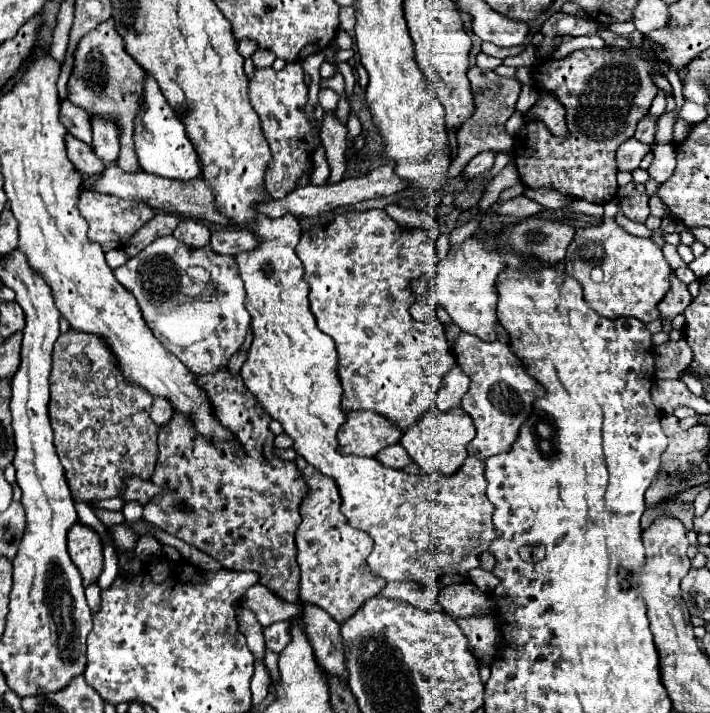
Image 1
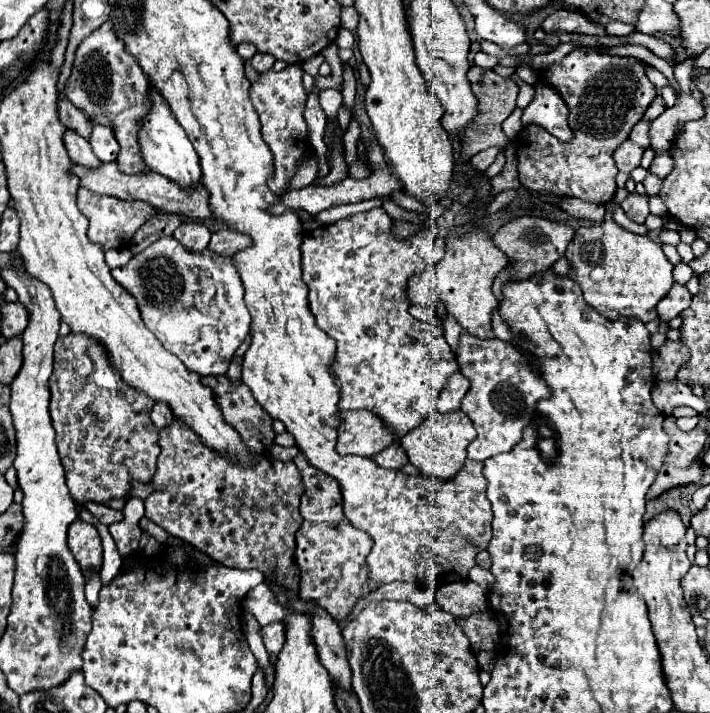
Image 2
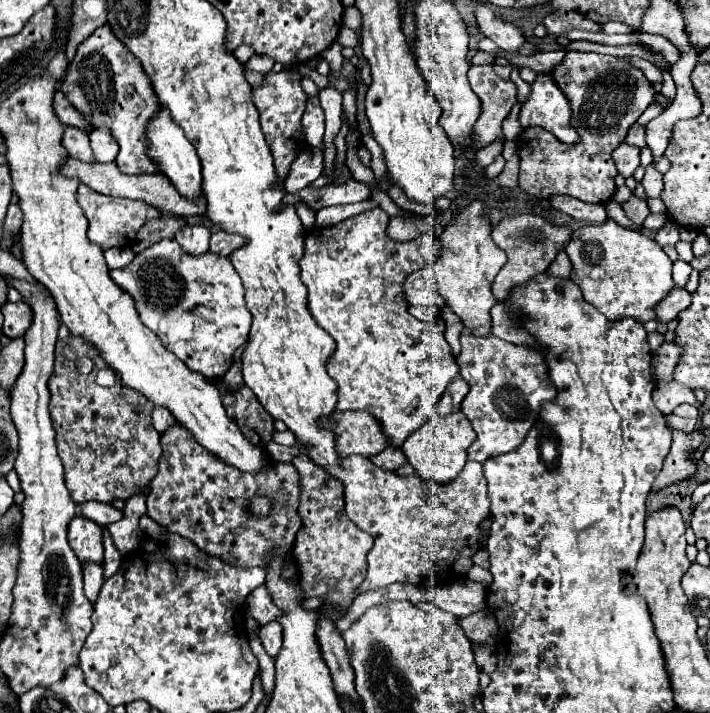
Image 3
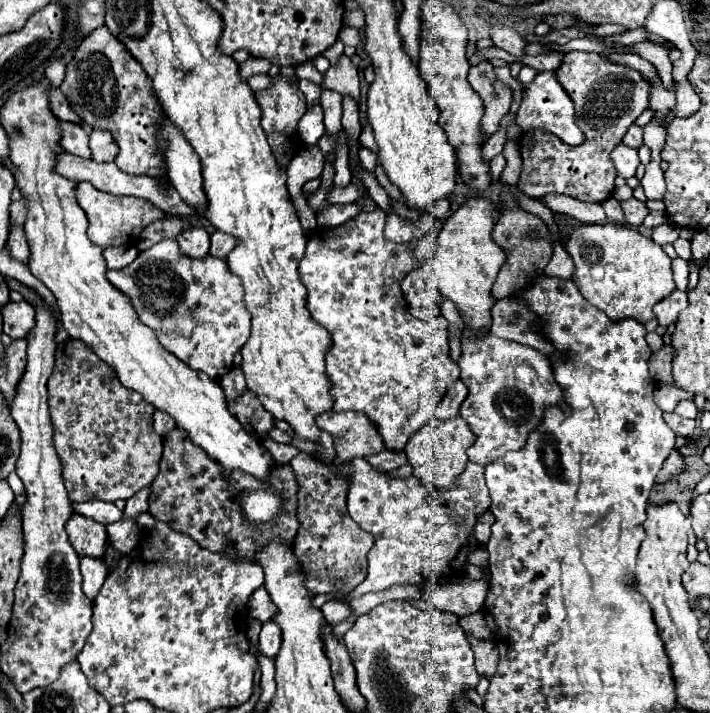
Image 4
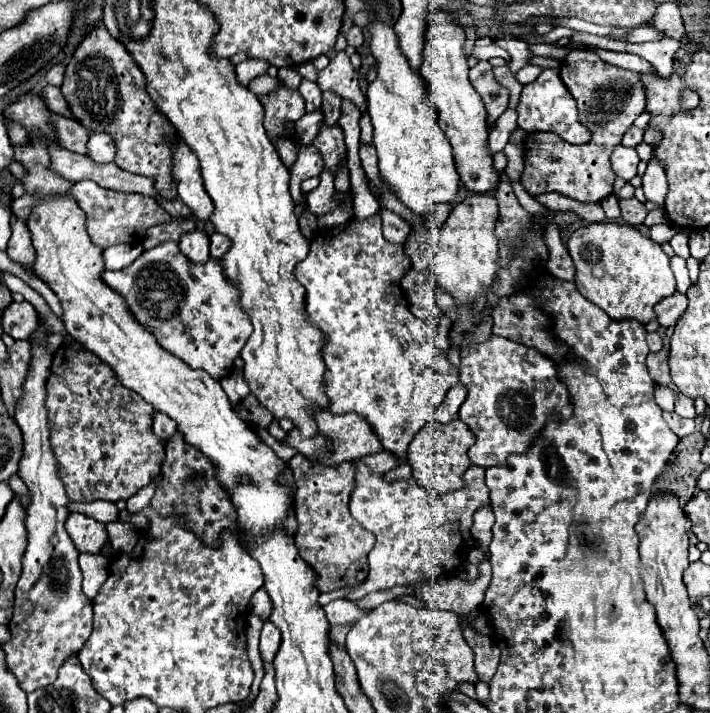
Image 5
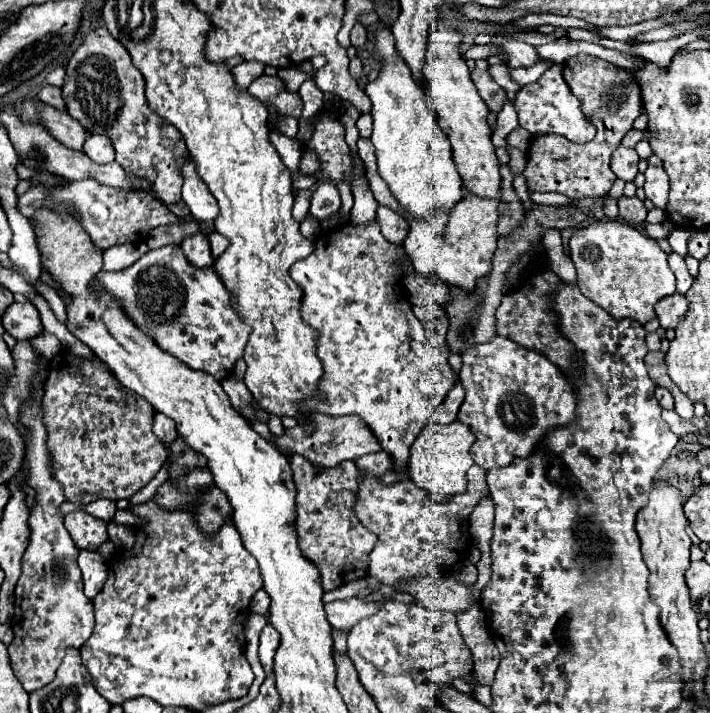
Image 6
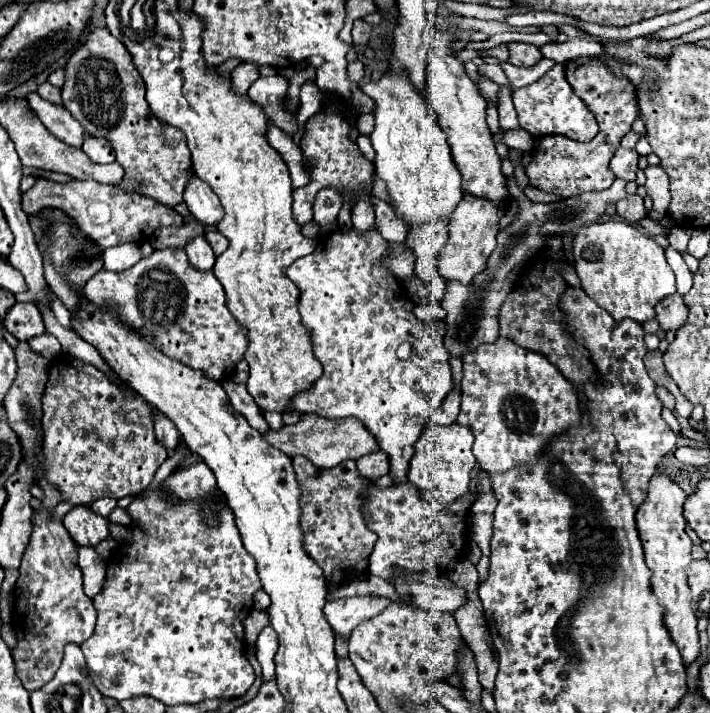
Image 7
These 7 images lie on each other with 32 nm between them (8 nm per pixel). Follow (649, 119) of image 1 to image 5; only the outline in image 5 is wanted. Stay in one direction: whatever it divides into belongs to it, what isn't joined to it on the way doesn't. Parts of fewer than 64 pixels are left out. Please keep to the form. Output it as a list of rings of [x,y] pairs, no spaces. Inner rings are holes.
[[[632,126],[632,128],[624,134],[624,138],[622,138],[622,144],[624,144],[624,146],[630,146],[630,148],[636,148],[640,142],[642,142],[642,130],[636,128],[636,126]]]

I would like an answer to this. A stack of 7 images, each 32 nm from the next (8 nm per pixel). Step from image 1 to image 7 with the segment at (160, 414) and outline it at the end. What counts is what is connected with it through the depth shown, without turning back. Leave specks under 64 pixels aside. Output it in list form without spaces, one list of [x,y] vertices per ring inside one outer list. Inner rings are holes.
[[[164,414],[156,416],[156,420],[154,420],[154,434],[164,444],[164,448],[168,452],[174,452],[174,446],[178,444],[180,434],[176,432],[176,426],[174,426],[174,422],[170,418],[166,418]]]

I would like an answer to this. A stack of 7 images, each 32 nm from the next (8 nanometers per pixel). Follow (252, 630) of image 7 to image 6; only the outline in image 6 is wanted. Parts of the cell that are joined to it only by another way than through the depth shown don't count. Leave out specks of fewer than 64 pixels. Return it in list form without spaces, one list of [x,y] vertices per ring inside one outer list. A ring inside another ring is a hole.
[[[250,614],[248,620],[246,620],[246,642],[248,642],[248,650],[246,650],[246,656],[248,656],[248,662],[256,674],[254,682],[262,684],[262,680],[266,678],[264,674],[264,668],[262,668],[262,662],[258,658],[258,636],[260,636],[260,630],[268,624],[266,616],[262,614]]]

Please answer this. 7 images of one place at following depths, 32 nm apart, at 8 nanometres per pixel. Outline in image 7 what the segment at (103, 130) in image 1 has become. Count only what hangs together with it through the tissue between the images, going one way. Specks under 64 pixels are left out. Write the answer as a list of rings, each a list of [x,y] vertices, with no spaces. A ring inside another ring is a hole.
[[[86,136],[82,150],[88,154],[88,158],[96,164],[108,164],[114,162],[114,150],[112,144],[106,138],[94,138],[94,136]]]

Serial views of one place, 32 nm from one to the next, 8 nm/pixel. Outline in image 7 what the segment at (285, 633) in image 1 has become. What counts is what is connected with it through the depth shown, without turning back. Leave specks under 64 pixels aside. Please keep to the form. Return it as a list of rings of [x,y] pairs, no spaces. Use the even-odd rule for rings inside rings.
[[[268,624],[258,636],[258,652],[256,652],[256,658],[258,658],[262,672],[264,672],[264,682],[274,678],[274,654],[276,654],[276,650],[278,650],[278,634]]]

